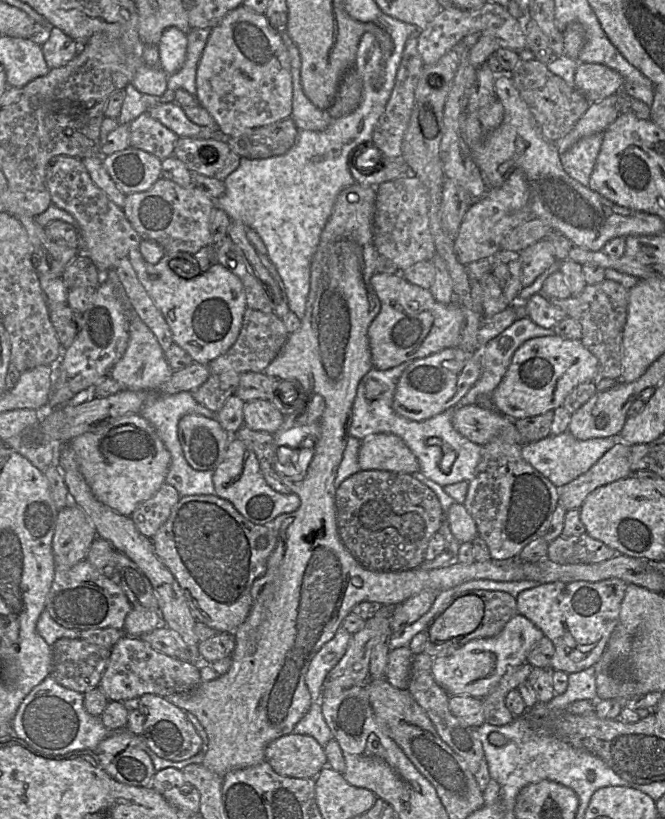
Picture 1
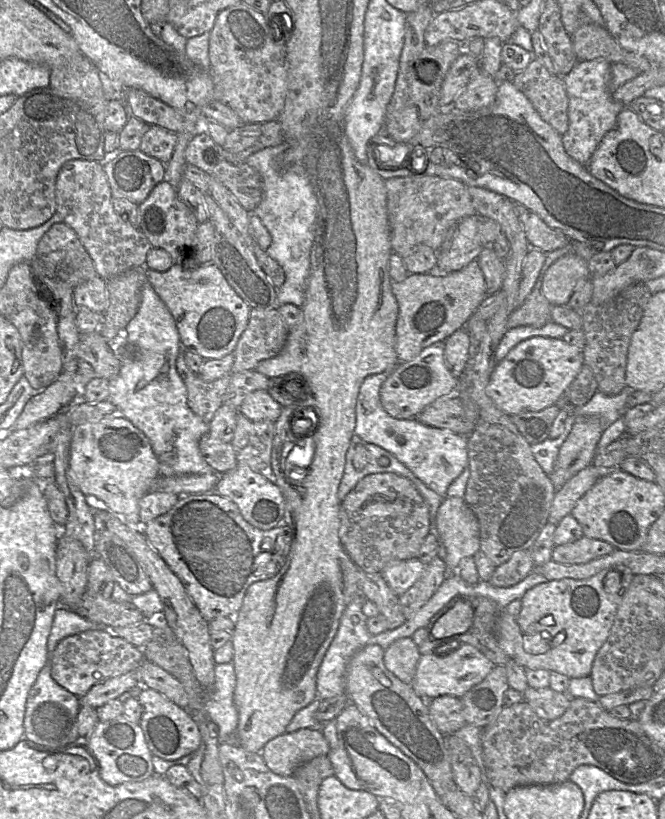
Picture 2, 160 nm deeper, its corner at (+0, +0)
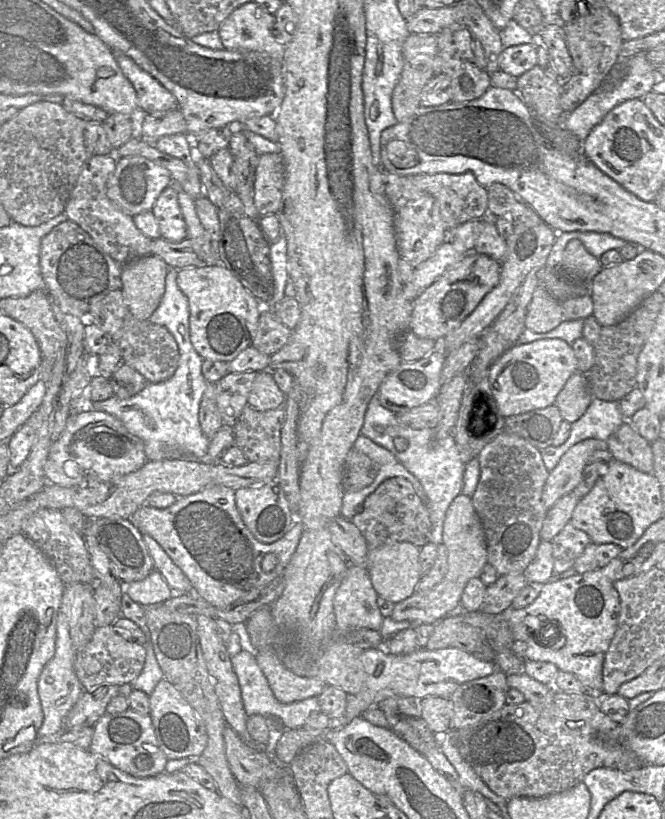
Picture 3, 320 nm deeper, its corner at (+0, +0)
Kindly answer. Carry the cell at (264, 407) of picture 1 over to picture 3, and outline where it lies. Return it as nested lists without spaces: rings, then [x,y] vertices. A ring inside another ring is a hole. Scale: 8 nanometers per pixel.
[[[271,370],[257,372],[249,391],[247,405],[258,411],[284,407],[286,394],[275,383]]]

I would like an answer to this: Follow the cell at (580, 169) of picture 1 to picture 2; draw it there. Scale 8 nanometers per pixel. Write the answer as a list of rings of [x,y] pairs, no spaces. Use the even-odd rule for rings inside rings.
[[[602,58],[578,61],[568,74],[560,76],[568,96],[569,119],[568,130],[562,135],[563,146],[570,157],[584,166],[587,166],[606,133],[615,127],[617,116],[625,107],[614,99],[610,89],[611,65]]]

